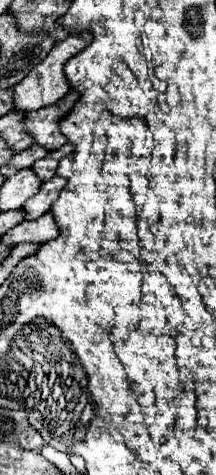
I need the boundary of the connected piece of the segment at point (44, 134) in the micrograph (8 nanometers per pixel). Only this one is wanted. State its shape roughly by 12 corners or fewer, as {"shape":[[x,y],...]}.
{"shape":[[69,91],[55,105],[27,113],[25,129],[55,151],[67,143],[59,121],[79,93]]}

